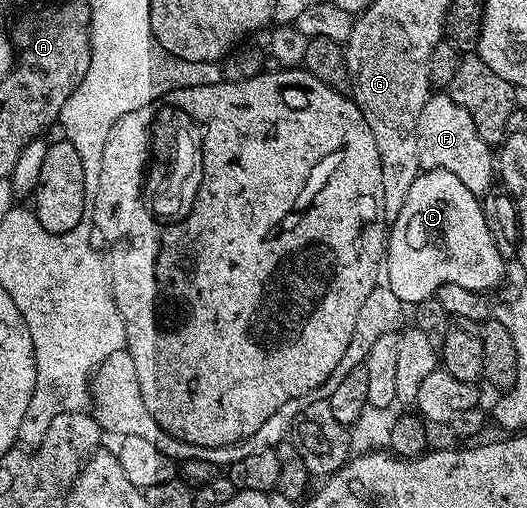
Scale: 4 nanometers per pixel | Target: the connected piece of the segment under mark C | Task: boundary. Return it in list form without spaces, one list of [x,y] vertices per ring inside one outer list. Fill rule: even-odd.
[[[432,168],[419,172],[416,182],[412,182],[412,190],[408,190],[408,198],[404,198],[404,206],[400,206],[400,214],[388,228],[384,280],[392,294],[396,294],[396,298],[400,298],[406,306],[415,306],[433,297],[446,284],[464,286],[464,290],[486,294],[489,288],[501,282],[506,268],[507,261],[503,260],[500,250],[496,250],[492,230],[488,230],[488,222],[484,222],[481,199],[468,190],[456,174],[448,174],[448,170]]]

